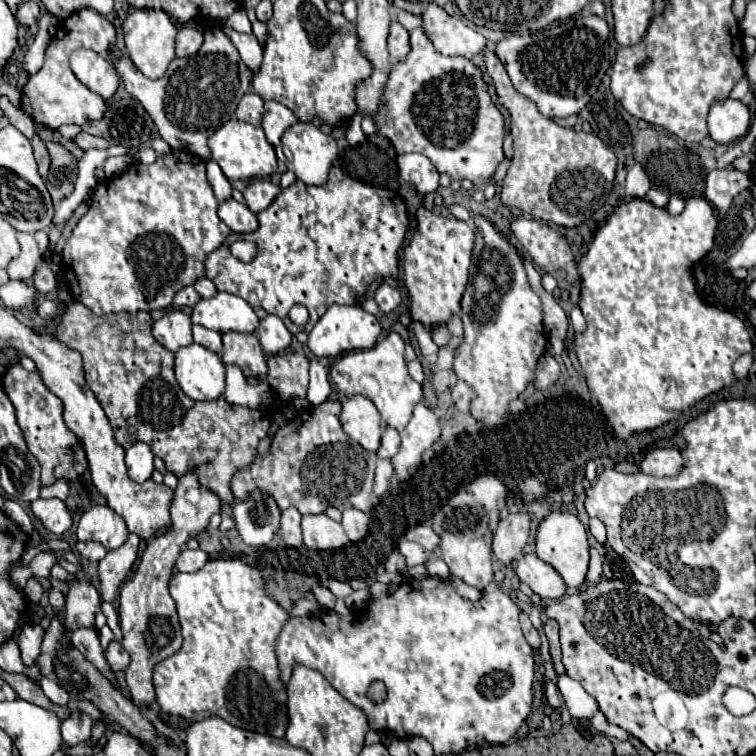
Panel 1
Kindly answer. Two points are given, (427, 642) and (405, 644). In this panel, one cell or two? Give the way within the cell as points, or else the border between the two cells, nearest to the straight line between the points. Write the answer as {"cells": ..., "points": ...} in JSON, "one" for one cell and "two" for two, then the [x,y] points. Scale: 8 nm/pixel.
{"cells":"one","points":[[416,645]]}

